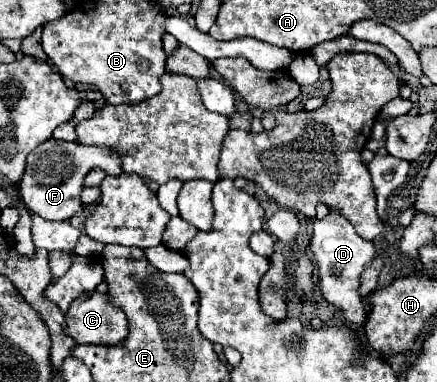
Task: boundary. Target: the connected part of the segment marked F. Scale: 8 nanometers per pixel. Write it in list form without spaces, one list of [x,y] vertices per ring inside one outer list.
[[[47,139],[37,149],[33,149],[27,155],[27,165],[25,173],[21,177],[19,189],[21,189],[21,199],[25,207],[29,207],[33,213],[41,215],[47,221],[69,221],[77,213],[83,211],[83,201],[81,201],[81,189],[83,189],[83,179],[85,175],[101,167],[107,173],[121,173],[121,155],[113,147],[87,147],[77,141],[57,141],[57,139]]]

